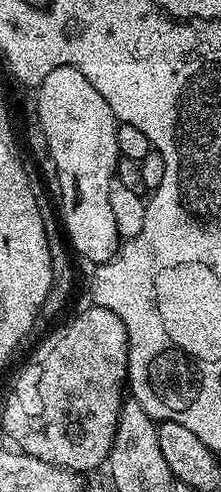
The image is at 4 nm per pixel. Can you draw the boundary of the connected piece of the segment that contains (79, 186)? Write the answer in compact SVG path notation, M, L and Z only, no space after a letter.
M73 66L49 70L37 86L35 100L39 124L57 166L54 179L59 183L59 204L63 207L61 228L66 243L76 257L84 256L91 266L109 262L121 247L117 221L109 207L109 186L115 179L120 158L117 146L120 123L113 110L109 110L109 102L93 90L93 82Z

